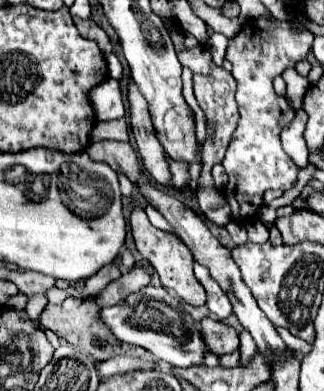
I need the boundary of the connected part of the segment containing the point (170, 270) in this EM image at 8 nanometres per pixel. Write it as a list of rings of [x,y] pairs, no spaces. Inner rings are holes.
[[[135,205],[133,211],[131,211],[131,233],[133,233],[133,239],[135,239],[135,245],[137,245],[137,251],[147,259],[151,261],[153,269],[159,273],[159,279],[161,279],[161,285],[165,289],[171,289],[175,291],[185,303],[189,305],[205,305],[205,289],[203,285],[195,279],[193,275],[193,255],[191,251],[185,247],[185,243],[173,235],[173,233],[167,233],[167,231],[161,231],[157,227],[151,225],[151,221],[147,219],[145,211],[141,205]]]

